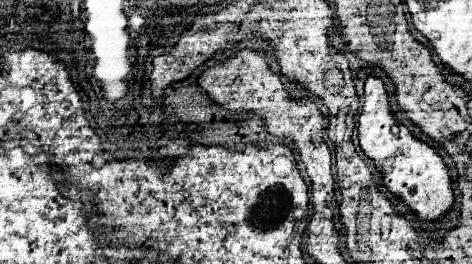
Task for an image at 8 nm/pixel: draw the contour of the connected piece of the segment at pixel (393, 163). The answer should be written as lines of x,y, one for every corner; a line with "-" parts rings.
367,77
365,81
357,137
361,151
375,163
377,171
383,175
383,185
389,189
389,193
401,199
401,203
411,213
415,213
419,221
437,221
453,209
455,199
447,165
433,147
417,141
407,127
395,121
393,113
389,111
389,99
383,81
377,77

